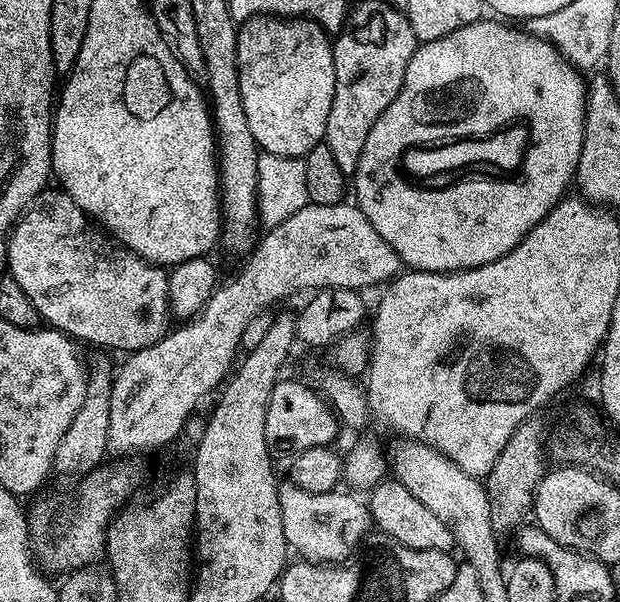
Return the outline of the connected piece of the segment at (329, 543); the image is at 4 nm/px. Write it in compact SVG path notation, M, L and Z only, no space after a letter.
M290 480L278 484L280 515L286 544L298 552L302 560L313 564L341 563L350 558L364 537L370 532L368 504L357 499L352 492L343 493L341 489L331 492L315 493L303 491Z

